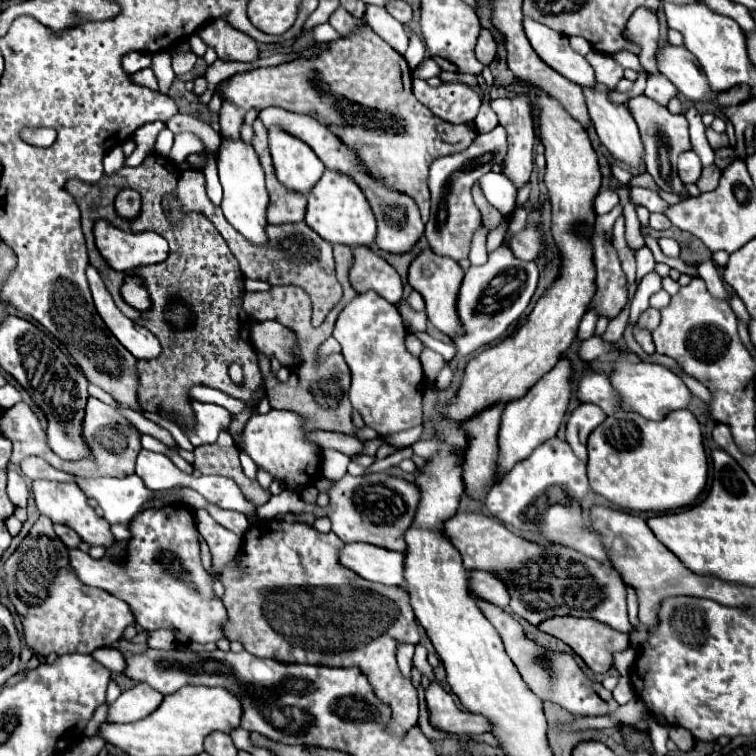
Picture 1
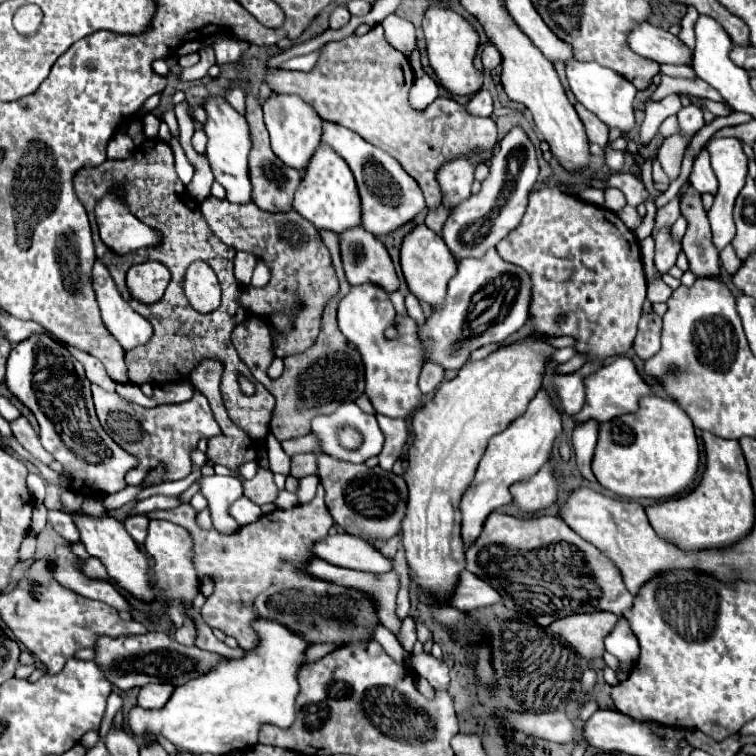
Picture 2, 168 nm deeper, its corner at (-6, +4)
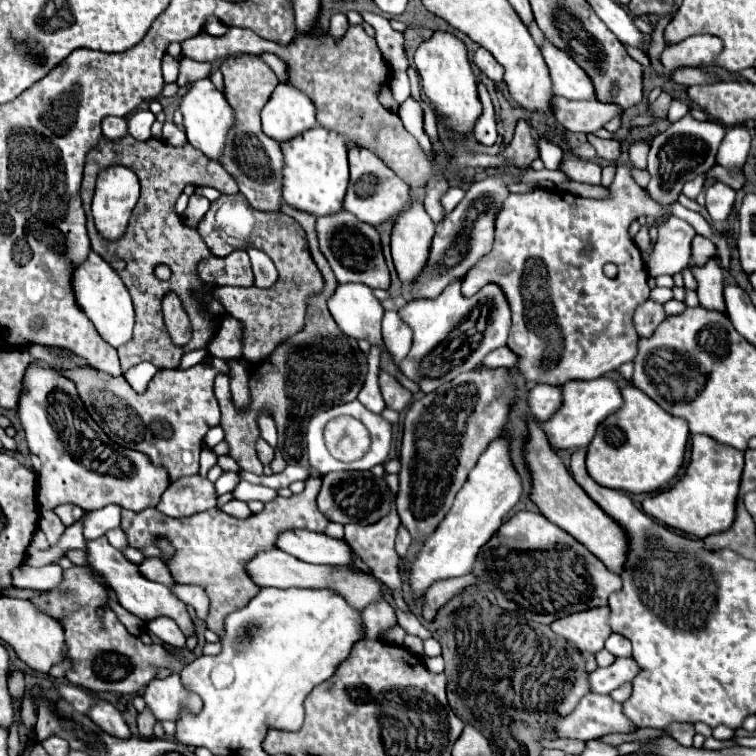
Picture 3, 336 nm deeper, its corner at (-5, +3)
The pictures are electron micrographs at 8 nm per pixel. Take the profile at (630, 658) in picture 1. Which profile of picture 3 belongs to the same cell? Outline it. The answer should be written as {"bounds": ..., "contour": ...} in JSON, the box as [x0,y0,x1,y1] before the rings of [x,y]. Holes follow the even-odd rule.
{"bounds":[606,634,632,658],"contour":[[[610,634],[606,640],[606,650],[618,658],[630,658],[632,656],[632,646],[630,640],[624,638],[622,634]]]}

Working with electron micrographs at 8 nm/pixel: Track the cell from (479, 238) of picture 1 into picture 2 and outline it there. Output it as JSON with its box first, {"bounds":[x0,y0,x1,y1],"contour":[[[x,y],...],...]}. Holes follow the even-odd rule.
{"bounds":[443,129,539,261],"contour":[[[511,129],[501,141],[501,149],[495,153],[489,165],[489,175],[481,183],[481,191],[461,201],[443,225],[443,241],[451,249],[455,261],[467,257],[483,257],[491,247],[495,247],[509,231],[519,225],[519,219],[527,207],[527,193],[533,189],[539,175],[539,165],[535,157],[533,143],[527,139],[523,129]]]}

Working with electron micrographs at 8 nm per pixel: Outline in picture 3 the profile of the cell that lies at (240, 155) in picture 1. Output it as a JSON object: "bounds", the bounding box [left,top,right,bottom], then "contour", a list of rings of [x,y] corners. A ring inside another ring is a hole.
{"bounds":[180,78,236,162],"contour":[[[202,78],[198,82],[192,82],[186,96],[180,100],[180,112],[184,114],[184,128],[186,128],[188,142],[194,148],[202,150],[210,160],[218,162],[224,154],[228,134],[232,132],[232,128],[236,124],[234,108],[228,104],[224,94],[220,90],[216,90],[216,86],[210,82],[210,78]]]}

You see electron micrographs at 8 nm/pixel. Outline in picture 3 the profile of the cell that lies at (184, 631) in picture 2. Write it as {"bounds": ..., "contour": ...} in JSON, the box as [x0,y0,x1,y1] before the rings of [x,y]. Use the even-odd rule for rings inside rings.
{"bounds":[86,536,194,636],"contour":[[[106,536],[94,538],[94,540],[86,540],[86,552],[88,552],[88,566],[92,570],[96,570],[100,576],[104,576],[110,584],[110,588],[114,590],[118,602],[130,610],[132,614],[136,614],[138,618],[142,618],[144,622],[148,622],[150,618],[158,618],[158,616],[168,616],[172,620],[176,620],[176,624],[180,626],[180,630],[190,636],[194,632],[194,624],[192,618],[188,616],[186,604],[182,600],[178,600],[166,586],[150,582],[148,578],[144,578],[138,570],[138,564],[130,562],[120,550],[116,550]]]}

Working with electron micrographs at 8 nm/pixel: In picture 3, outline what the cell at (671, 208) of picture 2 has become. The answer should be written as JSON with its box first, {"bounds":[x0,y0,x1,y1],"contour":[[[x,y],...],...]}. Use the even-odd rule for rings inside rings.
{"bounds":[678,194,712,222],"contour":[[[681,194],[678,198],[678,202],[680,204],[682,204],[684,207],[690,209],[690,210],[694,210],[696,212],[700,212],[700,214],[702,214],[702,216],[704,216],[704,218],[708,218],[708,222],[712,222],[712,220],[710,220],[710,215],[708,214],[706,208],[700,206],[697,201],[694,200],[690,200],[688,197],[686,197],[684,194]]]}

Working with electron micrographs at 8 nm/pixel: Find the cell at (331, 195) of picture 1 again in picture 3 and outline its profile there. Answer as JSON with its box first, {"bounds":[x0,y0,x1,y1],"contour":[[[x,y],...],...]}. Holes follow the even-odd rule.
{"bounds":[282,126,348,216],"contour":[[[314,126],[300,138],[294,138],[282,146],[284,152],[284,202],[296,210],[320,216],[338,214],[348,188],[348,160],[346,160],[346,140],[344,136],[330,132],[322,126]]]}

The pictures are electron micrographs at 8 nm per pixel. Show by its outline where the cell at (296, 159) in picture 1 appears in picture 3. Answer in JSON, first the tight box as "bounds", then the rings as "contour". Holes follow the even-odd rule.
{"bounds":[262,84,316,144],"contour":[[[278,84],[262,108],[262,130],[278,144],[300,136],[314,124],[316,116],[310,98],[286,84]]]}

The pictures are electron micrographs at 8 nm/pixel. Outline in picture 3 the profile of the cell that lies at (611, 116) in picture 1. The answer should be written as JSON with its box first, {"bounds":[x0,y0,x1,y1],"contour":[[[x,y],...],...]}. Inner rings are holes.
{"bounds":[542,40,598,100],"contour":[[[548,40],[542,48],[542,54],[550,68],[550,76],[554,82],[552,92],[556,96],[564,96],[568,100],[598,100],[594,82],[568,54],[552,46]]]}

